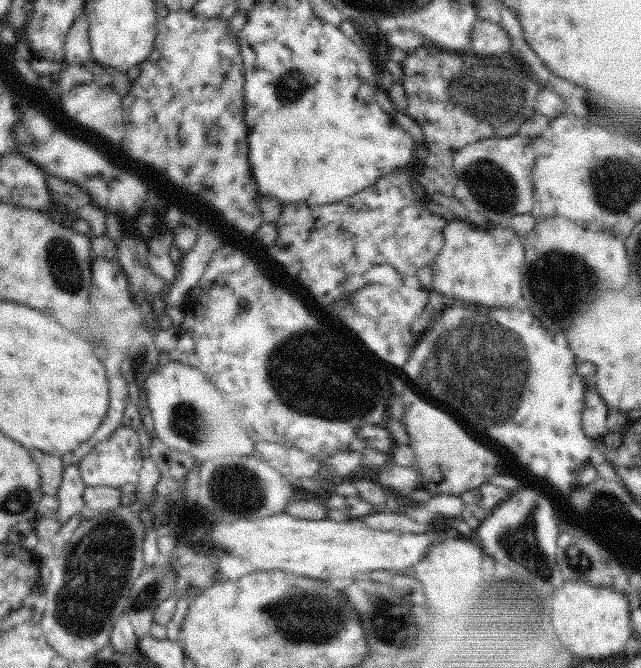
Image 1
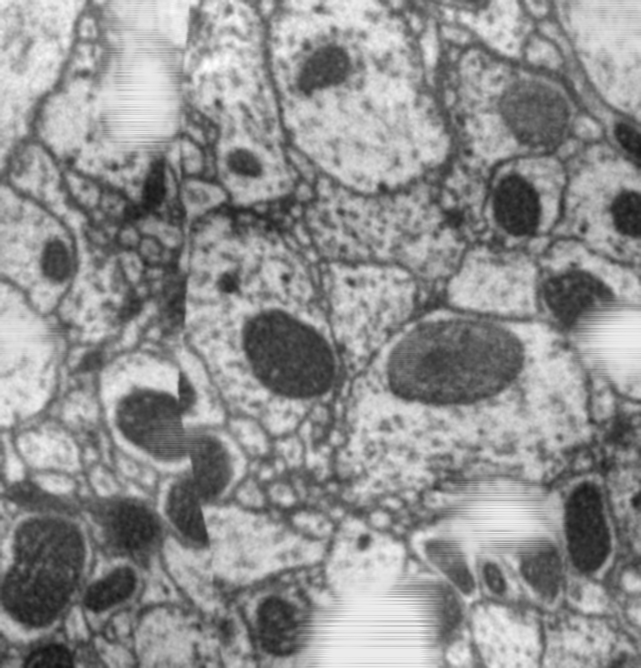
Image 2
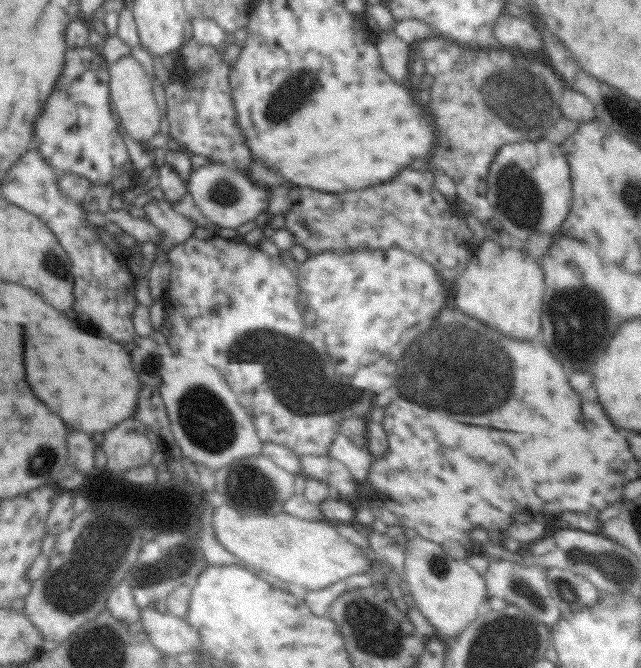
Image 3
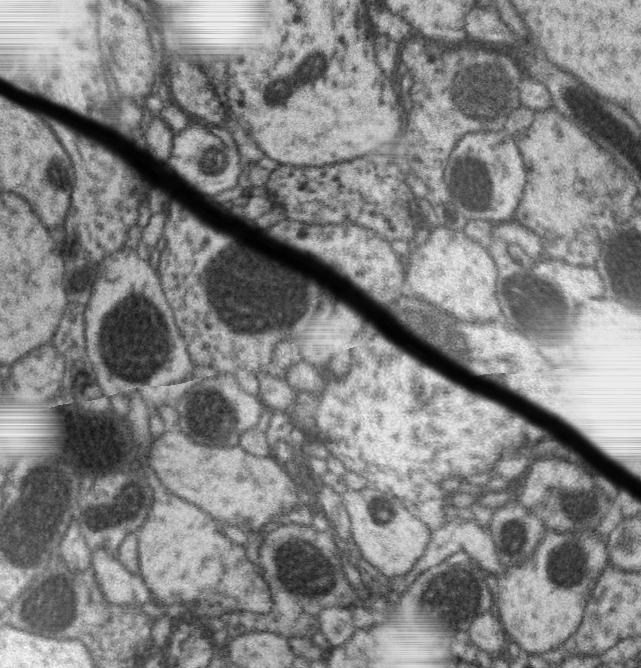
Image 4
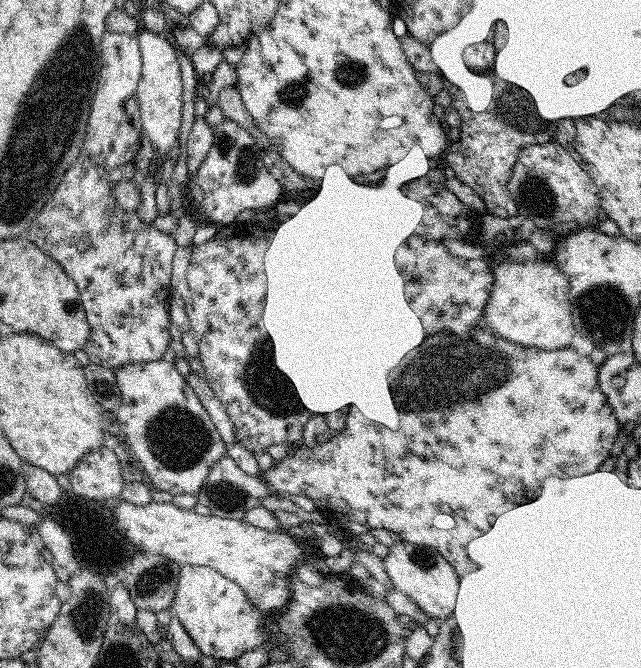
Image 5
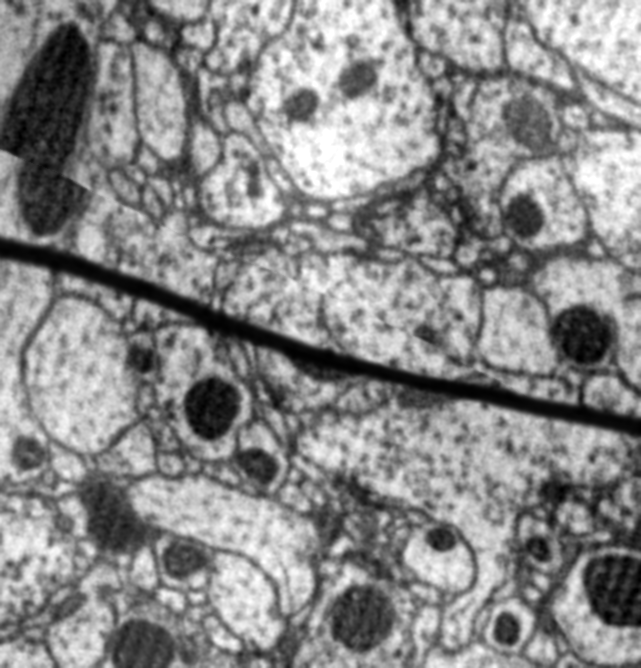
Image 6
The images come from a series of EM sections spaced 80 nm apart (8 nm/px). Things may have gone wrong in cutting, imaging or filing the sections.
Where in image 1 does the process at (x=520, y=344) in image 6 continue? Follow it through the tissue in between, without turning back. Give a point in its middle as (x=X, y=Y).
(x=487, y=265)

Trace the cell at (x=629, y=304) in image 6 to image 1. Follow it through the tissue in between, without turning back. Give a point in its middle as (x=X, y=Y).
(x=619, y=347)

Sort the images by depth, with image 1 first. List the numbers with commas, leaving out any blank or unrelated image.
1, 2, 3, 4, 5, 6

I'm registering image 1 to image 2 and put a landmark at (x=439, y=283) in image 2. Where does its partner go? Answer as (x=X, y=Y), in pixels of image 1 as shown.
(x=429, y=268)

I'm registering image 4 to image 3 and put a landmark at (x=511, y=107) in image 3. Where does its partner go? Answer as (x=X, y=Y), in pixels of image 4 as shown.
(x=471, y=97)

